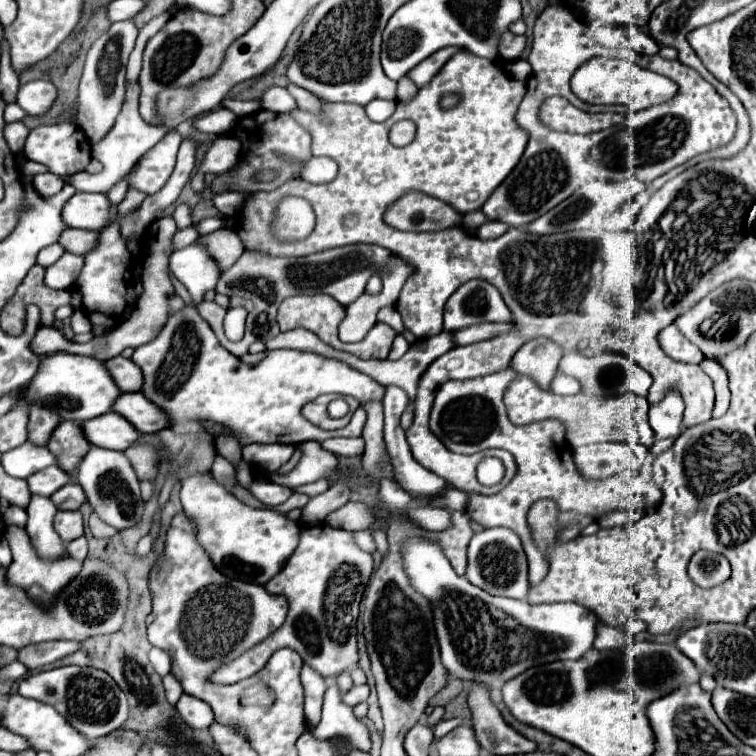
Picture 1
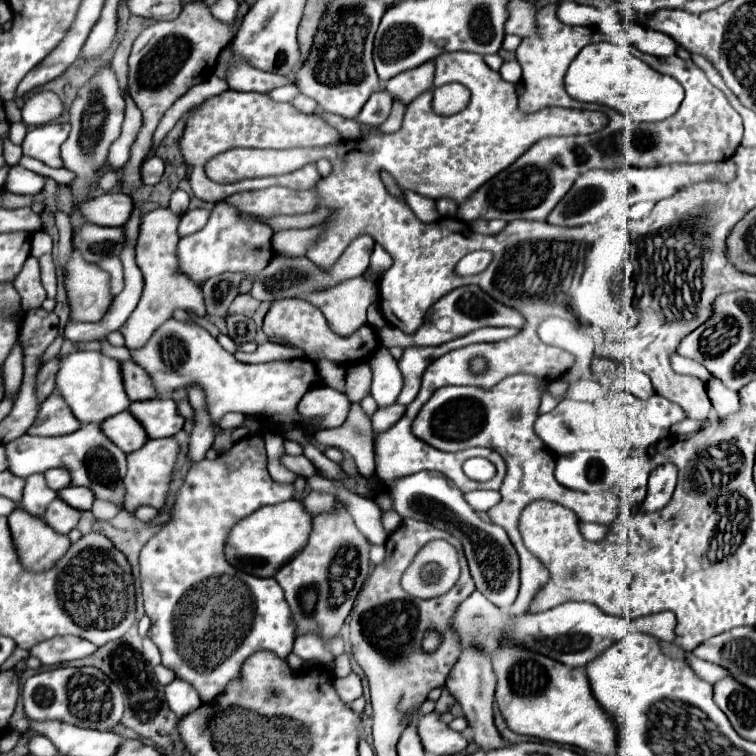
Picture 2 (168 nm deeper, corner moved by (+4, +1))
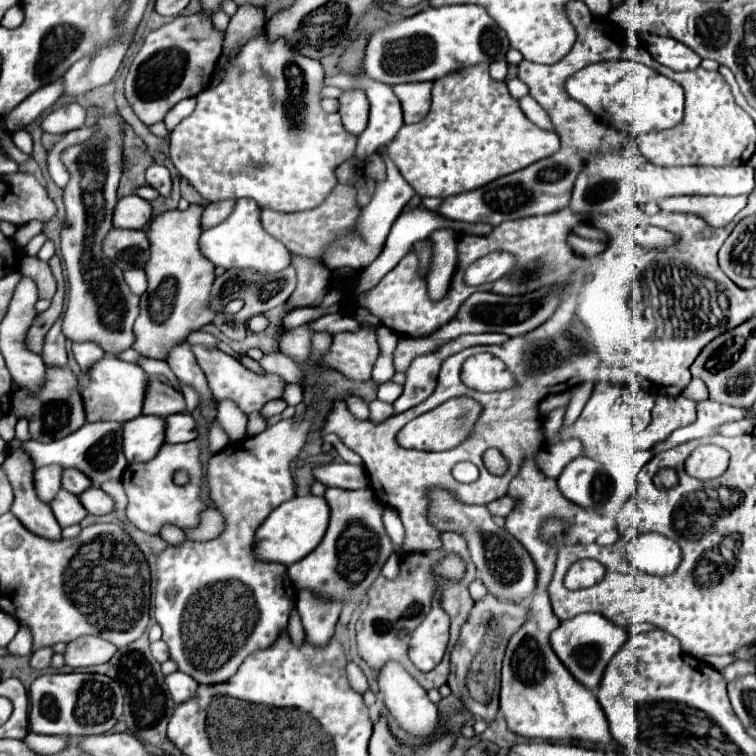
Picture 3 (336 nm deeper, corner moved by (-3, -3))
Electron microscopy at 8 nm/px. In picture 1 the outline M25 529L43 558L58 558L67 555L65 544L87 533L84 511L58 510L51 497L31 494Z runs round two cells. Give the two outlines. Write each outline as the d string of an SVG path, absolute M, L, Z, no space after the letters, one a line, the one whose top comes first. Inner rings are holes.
M31 494L25 529L35 545L36 552L43 558L58 558L67 555L62 538L54 530L54 517L58 509L51 497Z
M58 510L54 517L54 530L56 534L62 538L64 544L67 544L69 541L78 539L87 533L85 515L82 523L82 514L84 511L75 510Z

